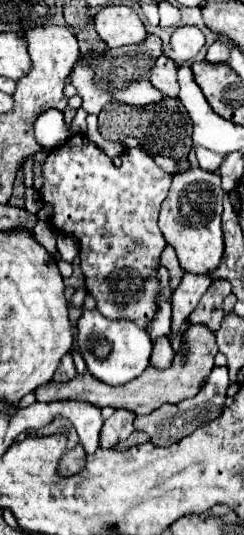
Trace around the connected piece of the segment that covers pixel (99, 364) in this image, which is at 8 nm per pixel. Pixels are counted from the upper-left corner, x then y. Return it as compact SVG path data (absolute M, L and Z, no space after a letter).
M85 308L77 320L77 346L87 362L89 372L93 372L93 376L99 380L105 380L105 384L125 384L137 378L147 368L153 348L149 334L133 320L109 320L101 316L99 310Z

